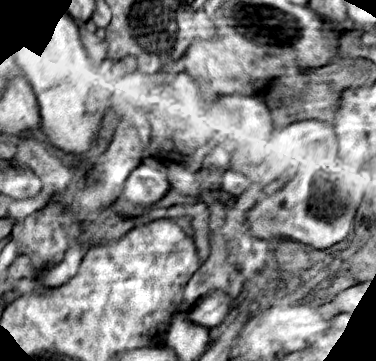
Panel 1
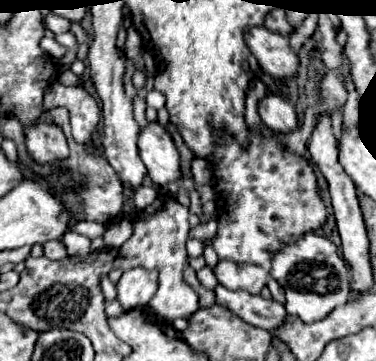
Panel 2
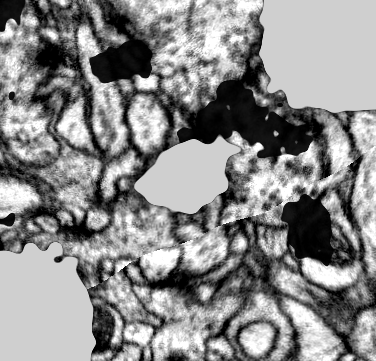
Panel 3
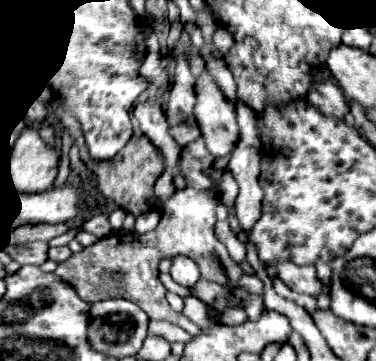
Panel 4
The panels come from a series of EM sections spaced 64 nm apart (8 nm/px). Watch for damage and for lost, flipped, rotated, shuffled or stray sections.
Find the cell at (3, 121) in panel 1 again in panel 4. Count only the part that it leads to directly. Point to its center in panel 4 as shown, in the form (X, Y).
(29, 168)

